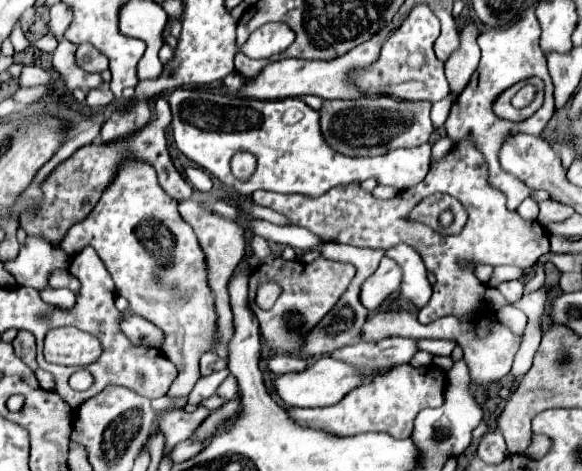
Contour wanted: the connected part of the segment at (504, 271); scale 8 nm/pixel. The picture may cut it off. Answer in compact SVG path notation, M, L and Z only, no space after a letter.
M509 265L495 267L495 269L493 269L491 279L487 281L487 287L497 287L501 281L509 281L509 279L521 279L523 275L525 275L525 271L515 269L515 267L509 267Z

